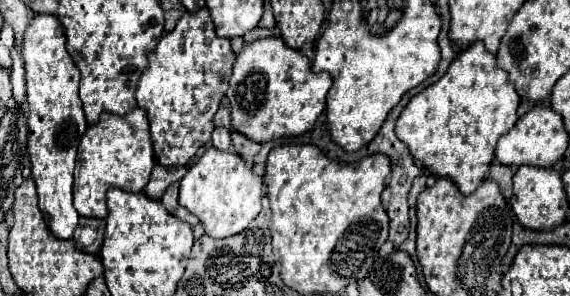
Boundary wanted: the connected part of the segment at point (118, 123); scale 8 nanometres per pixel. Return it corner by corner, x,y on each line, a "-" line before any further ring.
135,107
125,117
103,113
99,123
87,127
79,143
75,185
73,185
73,207
81,217
105,219
107,217
105,193
111,187
125,189
131,193
143,191
145,183
149,181
153,165
155,165
155,157
149,137
149,121
147,115
143,115
143,109

